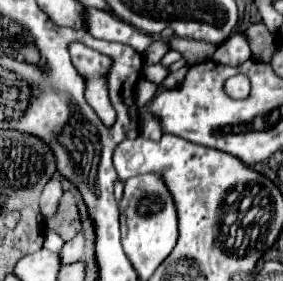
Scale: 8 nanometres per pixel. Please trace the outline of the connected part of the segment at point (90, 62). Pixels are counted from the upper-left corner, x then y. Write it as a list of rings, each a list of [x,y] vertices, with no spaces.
[[[79,42],[69,44],[69,54],[71,54],[73,66],[85,78],[87,104],[95,108],[101,122],[105,122],[107,126],[113,126],[115,110],[111,106],[109,90],[107,90],[107,70],[111,68],[111,58]]]

